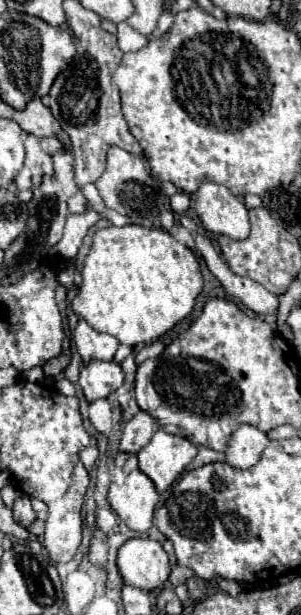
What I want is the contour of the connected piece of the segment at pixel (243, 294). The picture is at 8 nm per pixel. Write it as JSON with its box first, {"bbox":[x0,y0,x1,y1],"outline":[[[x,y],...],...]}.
{"bbox":[179,214,277,314],"outline":[[[183,214],[179,218],[181,226],[187,228],[193,238],[195,238],[195,248],[201,252],[201,256],[205,258],[207,262],[207,268],[211,270],[211,274],[221,282],[221,286],[231,294],[235,296],[237,300],[241,300],[249,310],[257,312],[257,314],[271,314],[277,310],[277,296],[267,292],[259,282],[251,280],[251,278],[241,278],[237,274],[233,274],[227,264],[221,260],[221,256],[217,254],[217,250],[213,248],[211,240],[203,234],[199,234],[199,226],[197,226],[197,220]]]}

